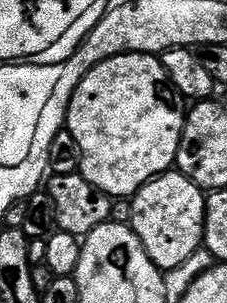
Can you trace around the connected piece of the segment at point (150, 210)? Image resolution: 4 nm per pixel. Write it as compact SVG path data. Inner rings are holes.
M180 172L161 174L133 195L133 231L139 236L149 259L163 272L184 267L189 257L202 249L206 197L206 191Z

